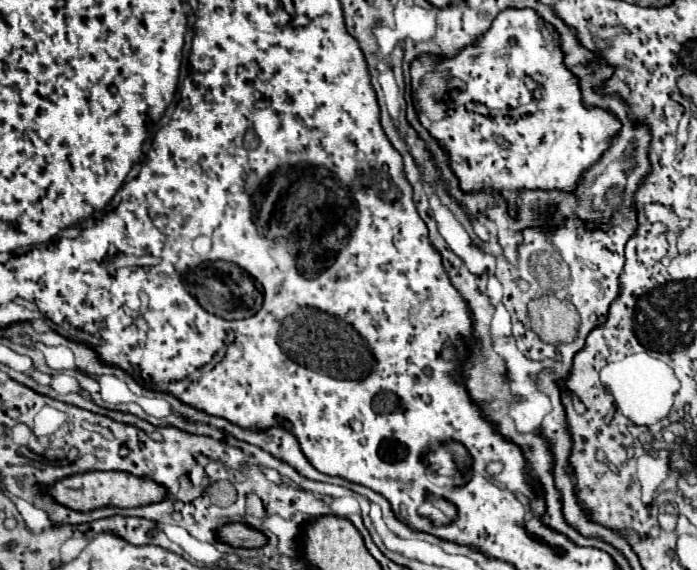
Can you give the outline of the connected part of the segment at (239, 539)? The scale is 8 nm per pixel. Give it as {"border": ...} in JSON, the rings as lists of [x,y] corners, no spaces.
{"border":[[[242,522],[226,524],[224,528],[220,528],[218,538],[232,546],[244,546],[244,548],[262,548],[264,544],[268,544],[268,536],[264,532]]]}

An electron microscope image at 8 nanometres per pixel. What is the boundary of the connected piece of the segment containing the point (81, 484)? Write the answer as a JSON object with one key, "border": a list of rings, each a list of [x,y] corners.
{"border":[[[84,472],[84,474],[74,474],[66,480],[60,480],[50,488],[50,494],[64,506],[80,512],[88,512],[94,508],[102,506],[118,506],[118,508],[136,508],[136,506],[146,506],[154,504],[166,498],[168,490],[154,482],[152,478],[146,476],[134,476],[128,472]]]}

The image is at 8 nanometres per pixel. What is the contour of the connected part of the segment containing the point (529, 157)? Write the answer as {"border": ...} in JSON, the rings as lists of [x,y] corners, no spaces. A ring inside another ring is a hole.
{"border":[[[506,8],[494,18],[490,30],[476,38],[474,44],[462,48],[454,58],[420,54],[410,64],[412,88],[418,88],[426,74],[434,70],[446,70],[464,82],[464,90],[452,88],[444,92],[444,98],[452,104],[452,108],[440,122],[432,122],[428,116],[418,116],[418,120],[448,154],[448,164],[458,178],[460,190],[468,194],[502,194],[512,218],[518,216],[518,194],[524,190],[560,190],[574,194],[582,174],[606,154],[612,138],[616,138],[622,128],[612,110],[600,106],[588,108],[584,104],[580,78],[564,66],[564,52],[558,46],[558,34],[552,26],[550,30],[546,26],[548,24],[532,8]],[[482,104],[488,108],[488,114],[482,112]],[[492,134],[514,134],[514,148],[498,148]]]}

